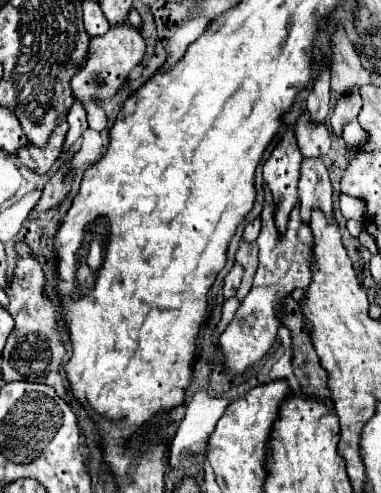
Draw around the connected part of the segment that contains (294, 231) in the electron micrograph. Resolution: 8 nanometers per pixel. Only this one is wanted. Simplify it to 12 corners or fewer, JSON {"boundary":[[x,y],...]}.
{"boundary":[[264,189],[254,285],[220,335],[242,375],[270,351],[278,311],[312,279],[312,231],[296,205],[278,237]]}

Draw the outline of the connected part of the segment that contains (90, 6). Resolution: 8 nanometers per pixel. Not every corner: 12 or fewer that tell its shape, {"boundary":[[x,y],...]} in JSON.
{"boundary":[[82,1],[84,27],[90,37],[102,35],[110,23],[96,1]]}

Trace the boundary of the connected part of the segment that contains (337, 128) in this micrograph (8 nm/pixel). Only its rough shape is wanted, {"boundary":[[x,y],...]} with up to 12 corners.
{"boundary":[[360,91],[350,97],[336,97],[330,117],[332,131],[342,135],[346,121],[358,117],[362,109]]}

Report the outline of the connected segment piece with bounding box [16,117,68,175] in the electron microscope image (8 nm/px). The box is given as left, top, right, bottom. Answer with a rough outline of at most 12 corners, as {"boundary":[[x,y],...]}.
{"boundary":[[66,117],[58,121],[50,143],[18,149],[18,159],[26,167],[44,175],[58,159],[66,139]]}

